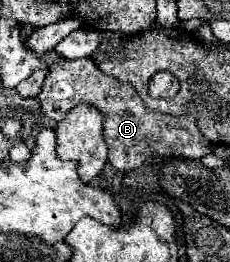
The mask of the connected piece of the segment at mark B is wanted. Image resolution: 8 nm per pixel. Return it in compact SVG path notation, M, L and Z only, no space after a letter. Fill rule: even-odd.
M64 59L50 67L50 73L38 95L42 113L50 125L66 119L66 115L78 105L88 103L104 113L104 139L108 145L108 161L124 171L142 165L155 165L166 157L202 159L212 151L212 143L198 131L196 125L184 121L184 115L170 117L150 111L130 83L122 83L104 75L92 59Z

